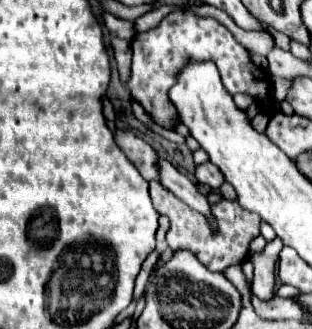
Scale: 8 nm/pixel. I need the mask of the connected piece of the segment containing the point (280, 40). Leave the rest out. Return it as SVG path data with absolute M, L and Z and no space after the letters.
M258 21L260 23L260 27L264 29L264 31L268 31L270 35L272 35L276 45L285 51L290 50L290 39L284 35L284 33L280 33L280 31L276 31L276 29L272 29L270 25L266 25L266 23L262 23L262 21Z

